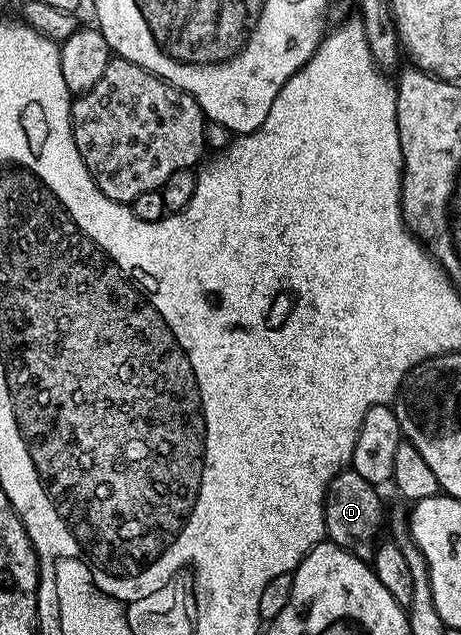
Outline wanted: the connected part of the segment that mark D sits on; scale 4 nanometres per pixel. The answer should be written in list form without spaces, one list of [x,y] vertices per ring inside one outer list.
[[[350,467],[342,469],[329,483],[323,514],[327,528],[326,540],[333,545],[348,549],[354,557],[360,557],[365,562],[370,562],[375,556],[375,546],[380,540],[379,528],[385,525],[385,509],[383,501],[379,498],[380,490],[370,485],[357,471]]]

